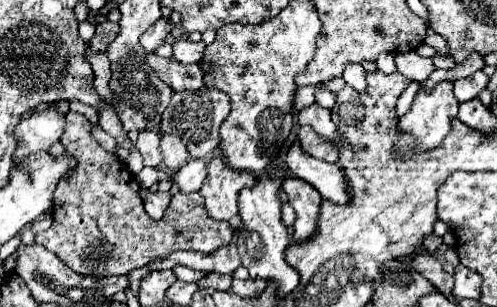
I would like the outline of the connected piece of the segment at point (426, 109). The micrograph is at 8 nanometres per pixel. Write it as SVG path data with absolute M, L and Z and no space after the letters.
M438 82L430 92L418 90L410 110L400 118L400 132L416 138L416 152L430 150L444 140L450 130L450 120L458 114L458 100L452 92L452 82Z

